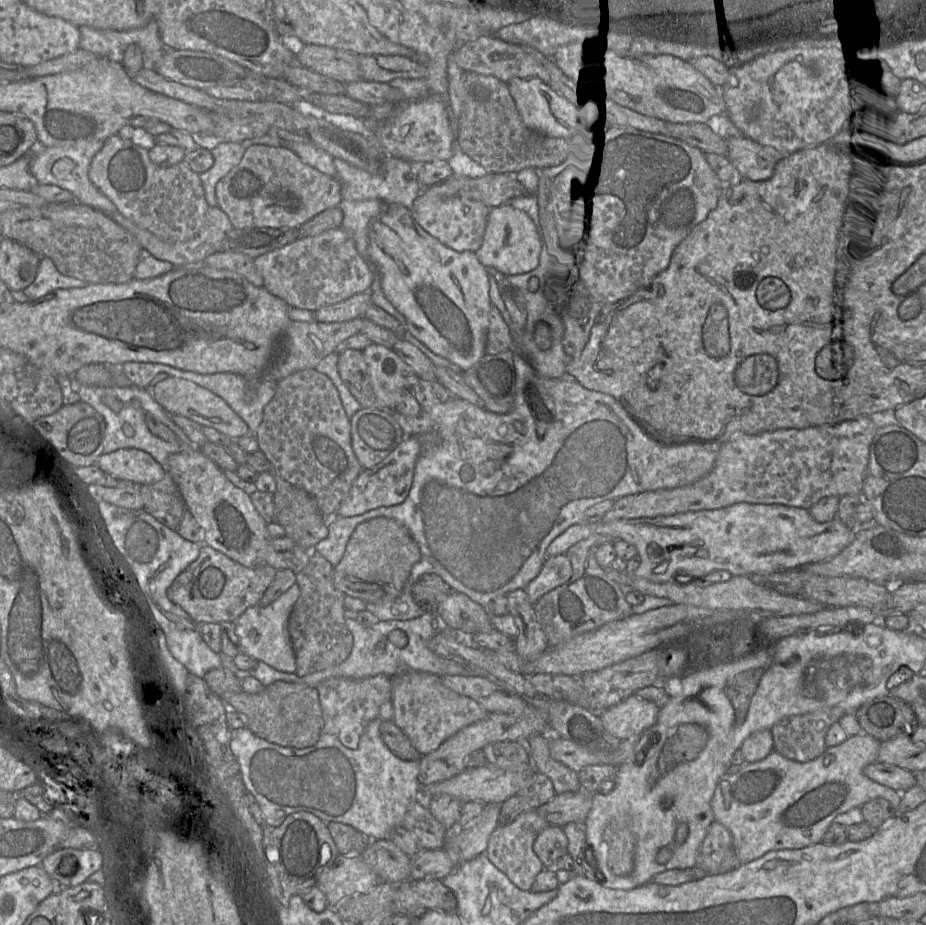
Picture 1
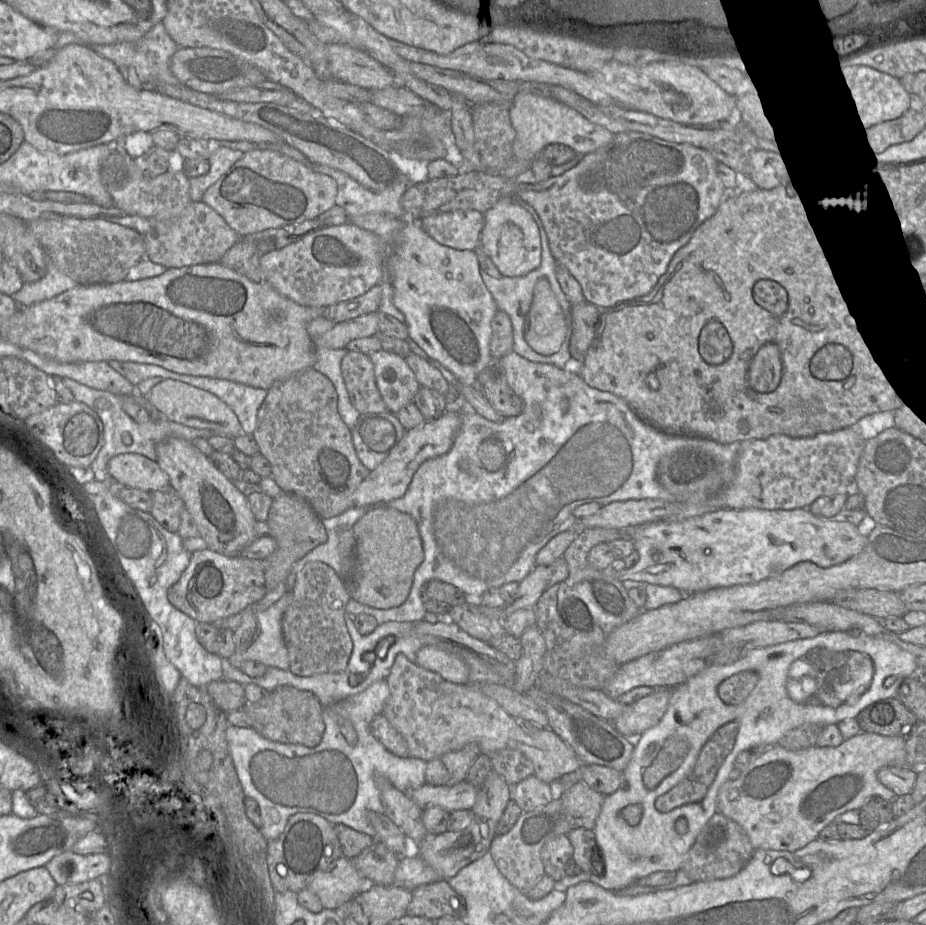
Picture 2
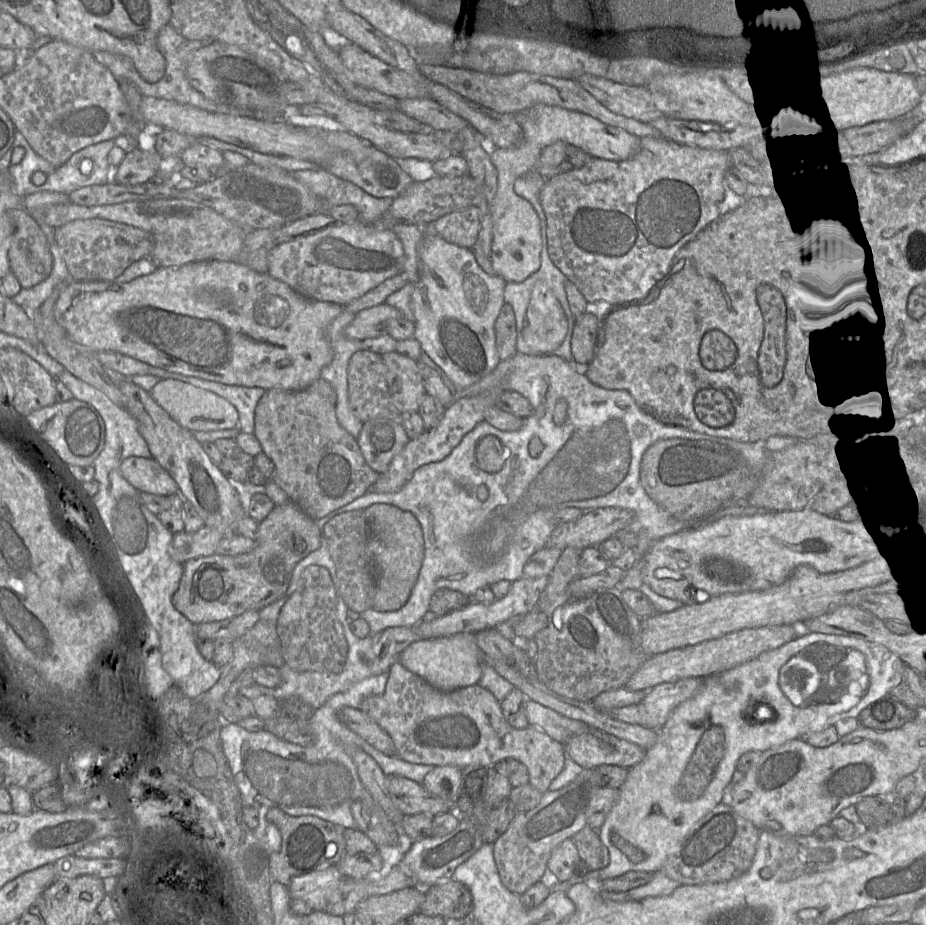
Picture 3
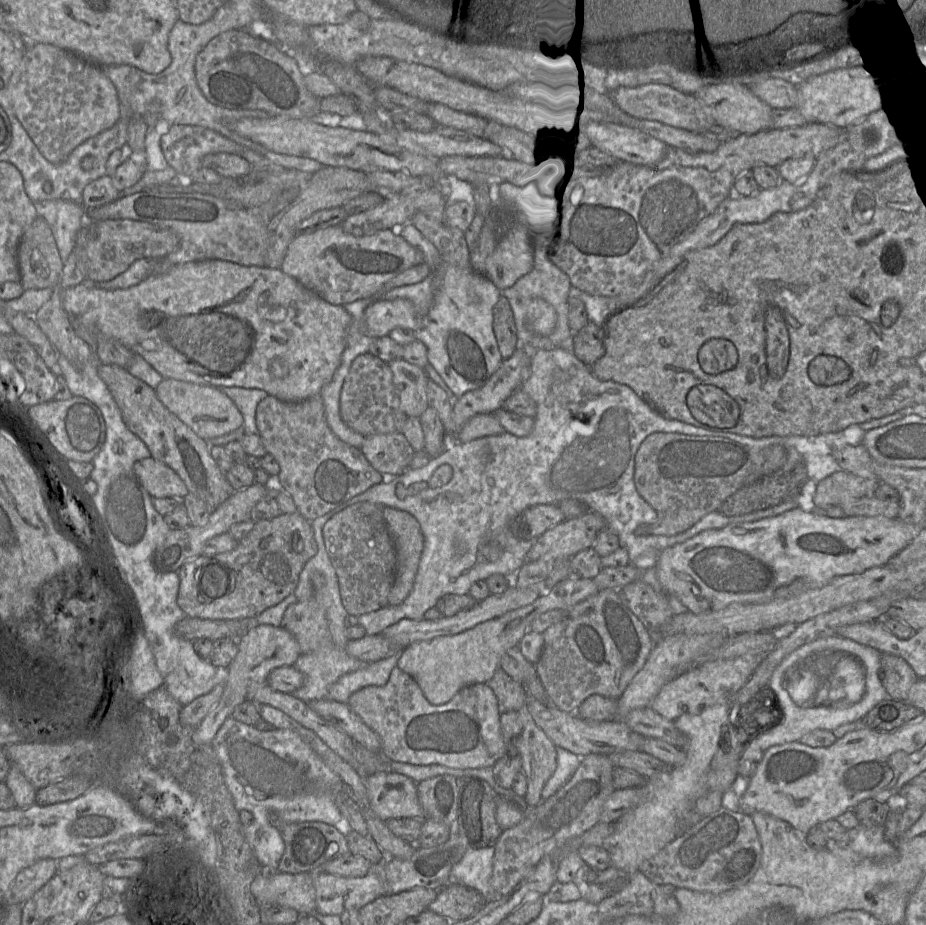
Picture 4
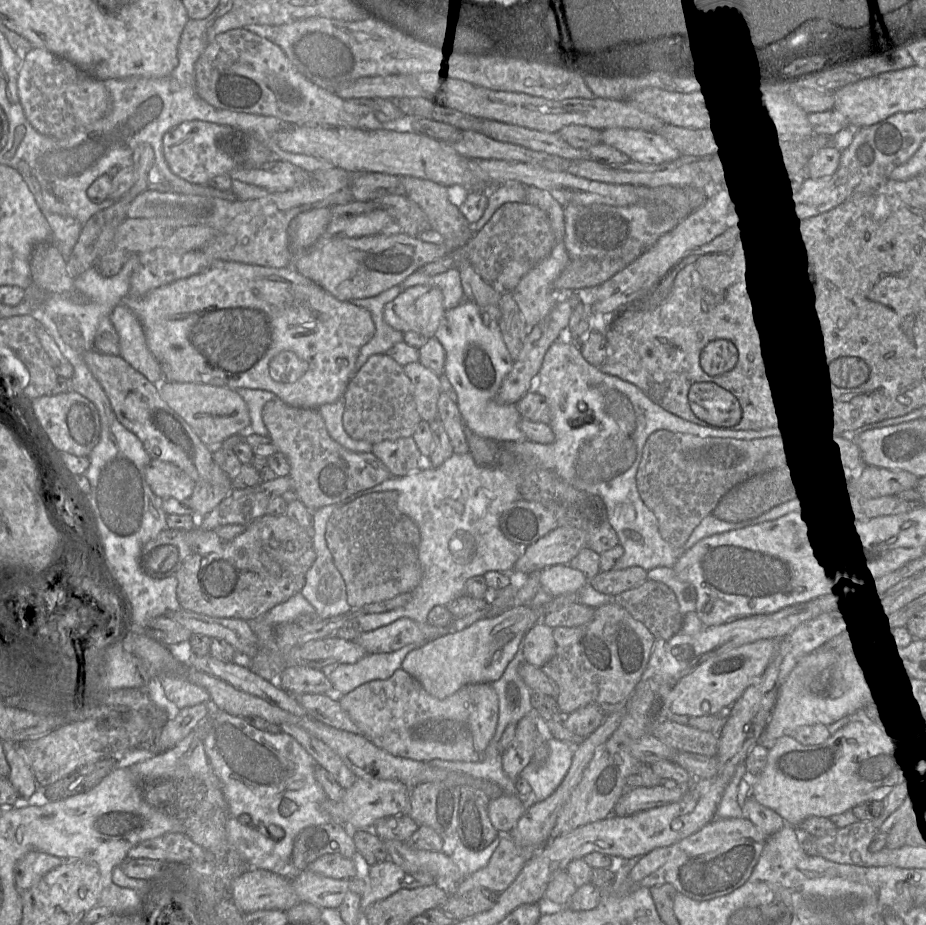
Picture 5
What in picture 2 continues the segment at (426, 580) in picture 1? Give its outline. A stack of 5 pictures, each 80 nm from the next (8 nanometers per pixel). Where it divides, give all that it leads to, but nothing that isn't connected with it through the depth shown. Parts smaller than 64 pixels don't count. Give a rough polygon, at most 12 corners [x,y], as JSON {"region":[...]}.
{"region":[[439,580],[427,582],[426,612],[447,616],[466,601],[462,591]]}

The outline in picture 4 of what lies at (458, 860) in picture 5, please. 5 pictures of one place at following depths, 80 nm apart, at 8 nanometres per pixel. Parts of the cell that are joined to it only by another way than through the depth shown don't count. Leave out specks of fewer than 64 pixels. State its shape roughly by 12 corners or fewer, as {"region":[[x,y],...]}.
{"region":[[495,845],[469,848],[451,882],[486,902],[503,897],[490,884]]}

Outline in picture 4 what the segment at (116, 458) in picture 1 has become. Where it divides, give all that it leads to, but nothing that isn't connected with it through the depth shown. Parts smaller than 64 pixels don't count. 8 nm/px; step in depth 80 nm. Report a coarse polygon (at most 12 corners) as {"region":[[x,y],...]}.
{"region":[[151,456],[133,471],[152,498],[189,493],[171,467]]}

